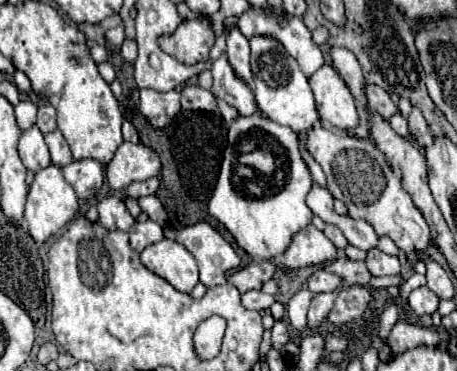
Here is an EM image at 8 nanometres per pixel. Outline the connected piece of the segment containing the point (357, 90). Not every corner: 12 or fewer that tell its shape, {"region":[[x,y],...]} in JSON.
{"region":[[331,46],[329,56],[337,74],[355,96],[361,124],[351,134],[369,136],[363,74],[347,48]]}

